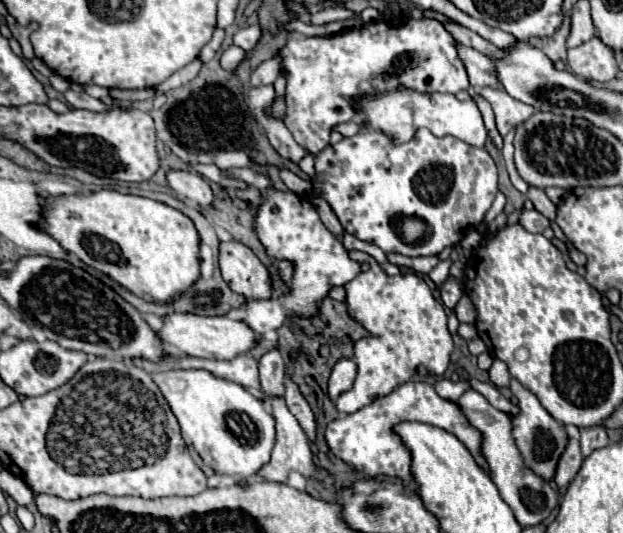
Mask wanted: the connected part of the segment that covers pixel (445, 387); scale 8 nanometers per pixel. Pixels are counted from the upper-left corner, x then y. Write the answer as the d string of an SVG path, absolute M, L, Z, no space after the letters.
M440 380L440 382L436 382L436 386L434 386L434 390L436 390L442 398L452 400L452 402L456 402L458 396L462 396L462 392L466 392L466 388L470 388L470 384L468 384L466 380L462 380L462 382Z

